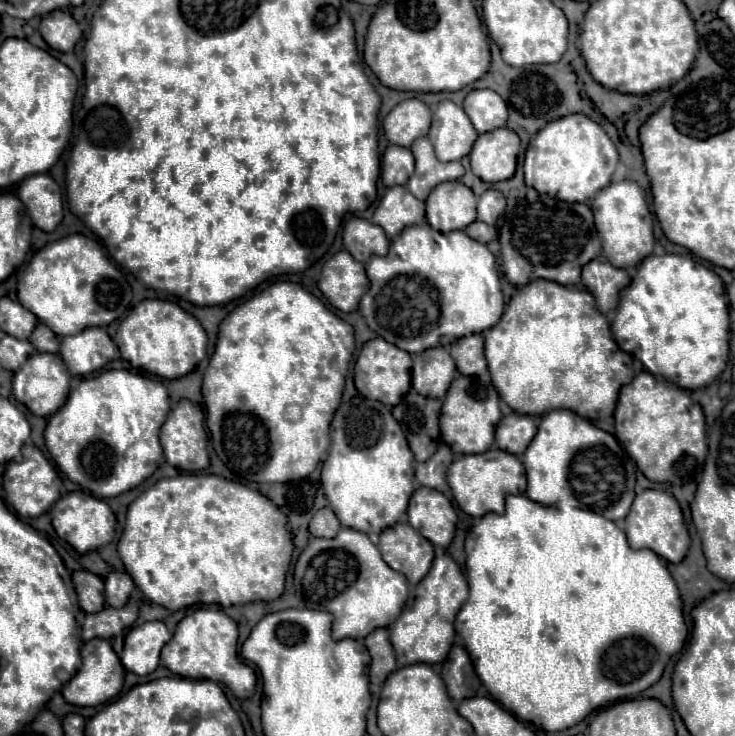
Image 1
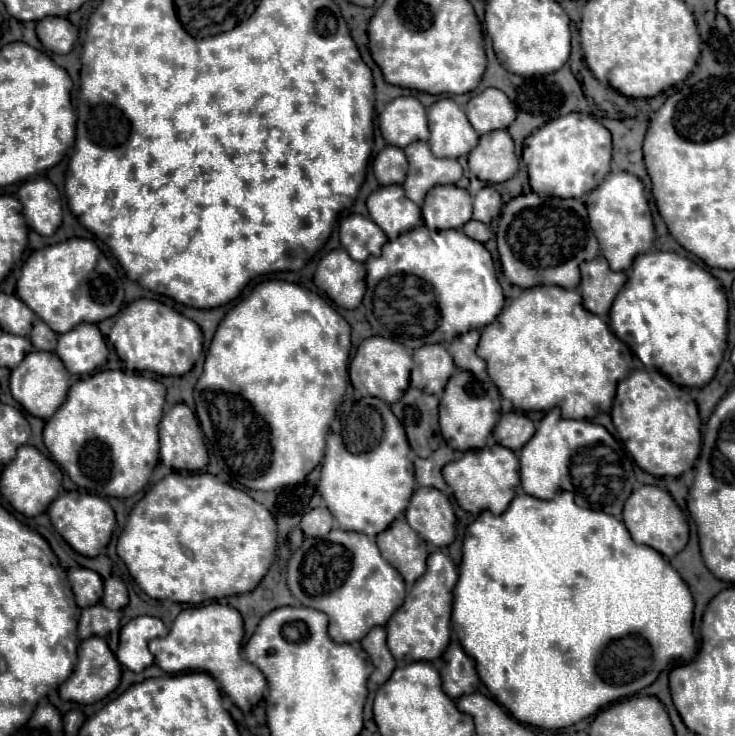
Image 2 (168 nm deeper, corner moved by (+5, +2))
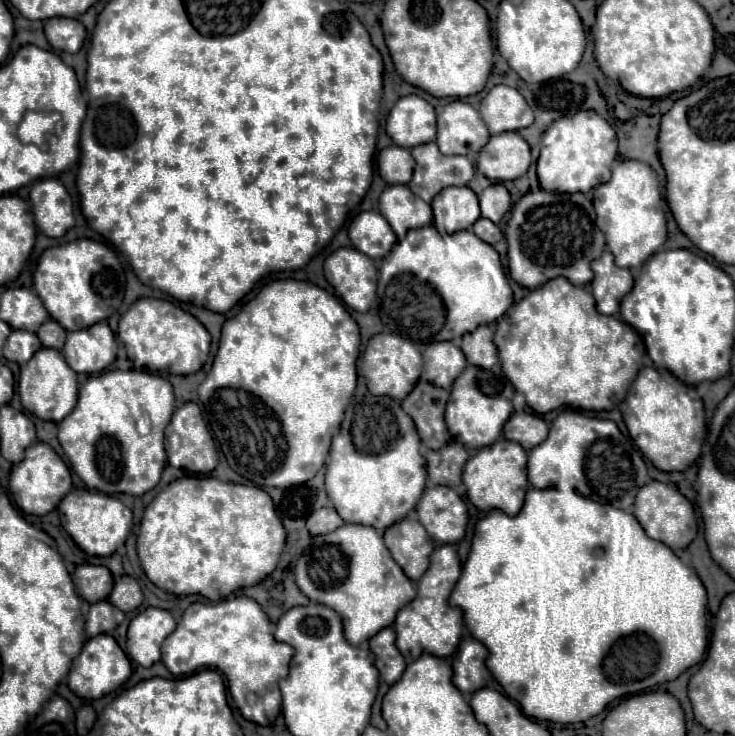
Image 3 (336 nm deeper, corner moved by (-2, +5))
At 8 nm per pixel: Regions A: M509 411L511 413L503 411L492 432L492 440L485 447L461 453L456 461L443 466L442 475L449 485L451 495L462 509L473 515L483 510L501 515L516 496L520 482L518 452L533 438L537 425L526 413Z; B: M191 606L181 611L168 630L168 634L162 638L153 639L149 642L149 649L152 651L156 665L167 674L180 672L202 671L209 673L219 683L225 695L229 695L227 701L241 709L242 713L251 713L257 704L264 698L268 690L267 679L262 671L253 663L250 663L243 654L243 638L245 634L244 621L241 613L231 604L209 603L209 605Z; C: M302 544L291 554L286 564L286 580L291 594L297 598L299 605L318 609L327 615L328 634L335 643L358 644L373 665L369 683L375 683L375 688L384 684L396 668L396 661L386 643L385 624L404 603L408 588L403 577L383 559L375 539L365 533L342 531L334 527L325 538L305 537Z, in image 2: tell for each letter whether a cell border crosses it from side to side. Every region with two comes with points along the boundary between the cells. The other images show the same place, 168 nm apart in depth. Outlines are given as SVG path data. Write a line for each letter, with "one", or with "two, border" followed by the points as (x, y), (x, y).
A: two, border (492, 440), (506, 446), (517, 454)
B: one
C: two, border (384, 626), (374, 626), (358, 644)

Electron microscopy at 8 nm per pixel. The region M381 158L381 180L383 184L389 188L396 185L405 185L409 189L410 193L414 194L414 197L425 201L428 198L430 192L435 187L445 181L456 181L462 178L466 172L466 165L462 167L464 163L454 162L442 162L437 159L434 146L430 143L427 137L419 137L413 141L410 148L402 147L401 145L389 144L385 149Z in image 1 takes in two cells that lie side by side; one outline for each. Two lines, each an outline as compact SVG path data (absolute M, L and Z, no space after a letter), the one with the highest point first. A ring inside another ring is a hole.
M428 136L414 140L410 150L415 159L415 170L405 186L420 201L425 201L437 185L459 180L466 172L467 167L462 167L462 162L439 161Z
M389 144L381 158L381 180L389 188L405 185L415 170L415 159L410 148Z

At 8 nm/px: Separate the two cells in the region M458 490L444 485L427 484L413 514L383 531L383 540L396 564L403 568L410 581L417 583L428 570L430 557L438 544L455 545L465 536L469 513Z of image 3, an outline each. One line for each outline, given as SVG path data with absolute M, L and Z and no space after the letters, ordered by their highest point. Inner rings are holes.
M427 484L414 509L429 538L438 544L455 545L465 536L469 513L458 490Z
M410 515L392 524L382 535L396 564L416 584L428 570L430 557L436 547L424 526L416 516Z

